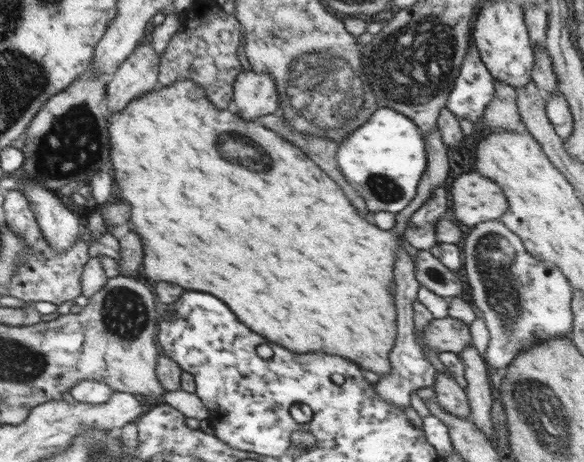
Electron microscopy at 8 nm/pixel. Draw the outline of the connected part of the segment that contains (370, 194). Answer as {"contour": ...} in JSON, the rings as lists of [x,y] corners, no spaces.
{"contour":[[[379,107],[361,128],[355,126],[345,140],[338,142],[337,163],[369,211],[397,214],[415,198],[428,160],[421,129],[415,122],[401,112]]]}

